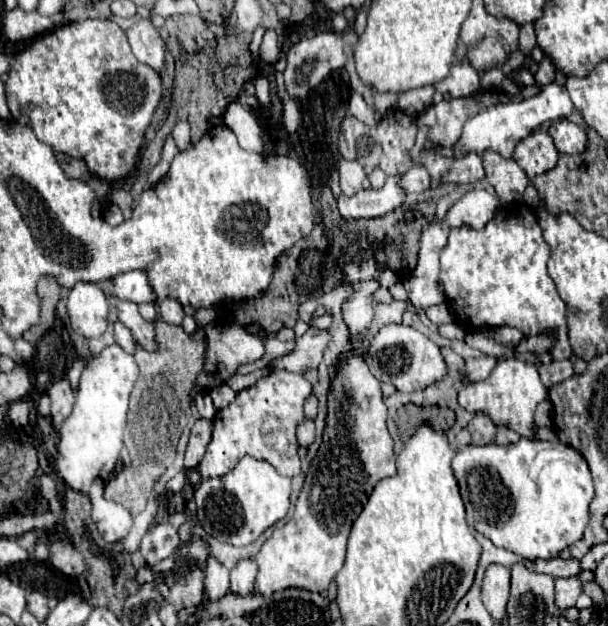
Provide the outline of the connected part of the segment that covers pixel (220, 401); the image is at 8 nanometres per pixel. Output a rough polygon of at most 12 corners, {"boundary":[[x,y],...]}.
{"boundary":[[226,384],[213,387],[209,395],[217,411],[235,401]]}

